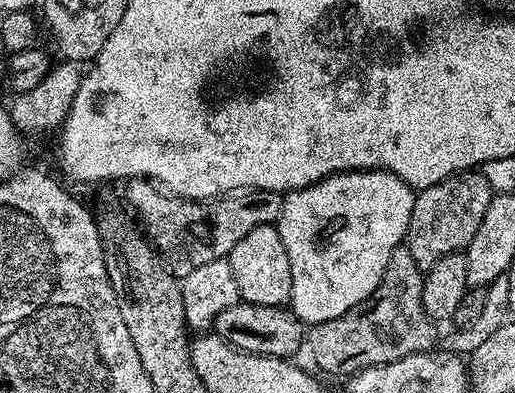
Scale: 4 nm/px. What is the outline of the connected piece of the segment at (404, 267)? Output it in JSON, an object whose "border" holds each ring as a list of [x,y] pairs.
{"border":[[[408,246],[396,247],[391,253],[391,261],[379,281],[379,285],[359,305],[347,309],[343,317],[335,317],[331,321],[312,324],[307,331],[307,351],[313,358],[313,363],[318,367],[318,372],[326,371],[329,375],[342,375],[348,377],[357,371],[362,371],[375,365],[383,365],[391,361],[399,361],[408,355],[433,351],[433,342],[437,339],[434,320],[423,309],[423,281],[424,274],[415,265],[415,257],[411,257]]]}

